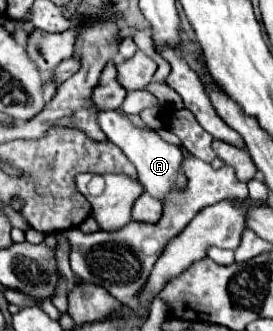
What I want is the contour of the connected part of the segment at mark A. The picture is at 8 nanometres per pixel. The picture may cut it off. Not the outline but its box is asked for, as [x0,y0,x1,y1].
[98,110,186,200]

